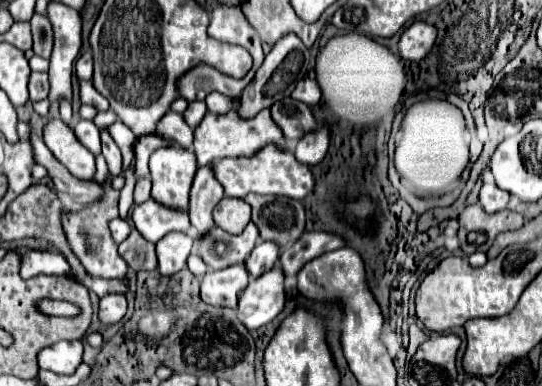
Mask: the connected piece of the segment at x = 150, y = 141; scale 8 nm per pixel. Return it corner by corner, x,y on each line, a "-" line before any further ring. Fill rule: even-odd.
145,134
145,136
137,138
137,142
135,142
135,176
137,178
143,178
149,174
149,168
147,168
149,156
157,148
163,148
163,146
173,146
173,142
161,138
157,134

